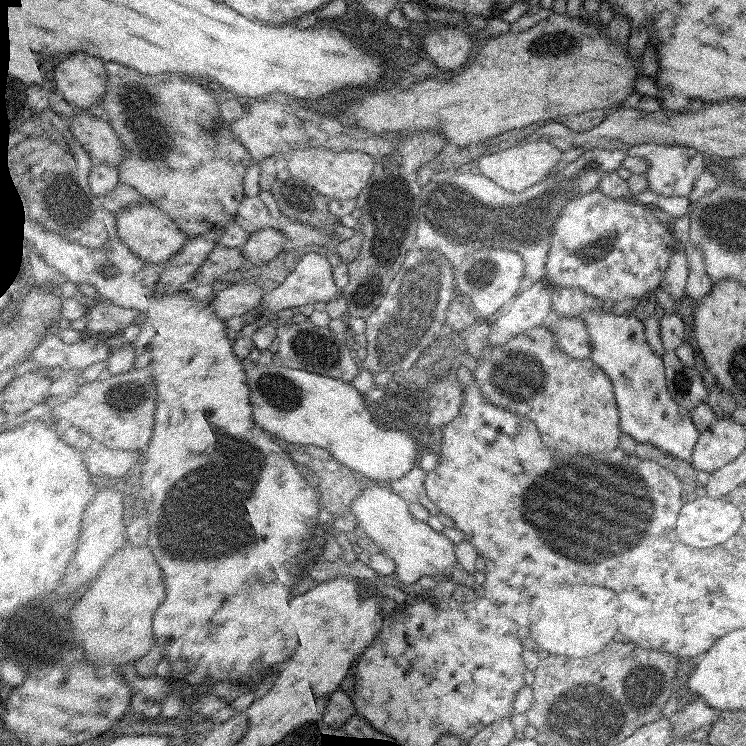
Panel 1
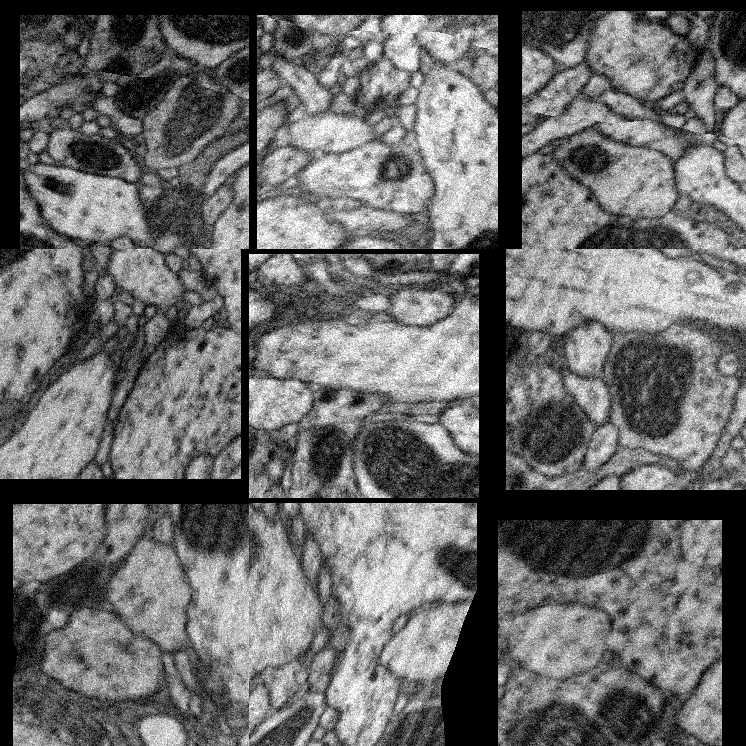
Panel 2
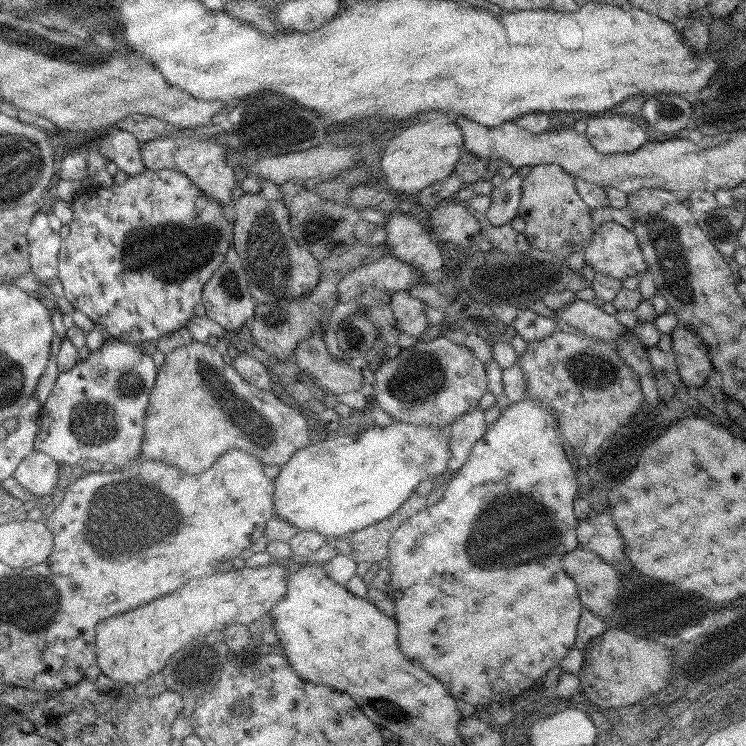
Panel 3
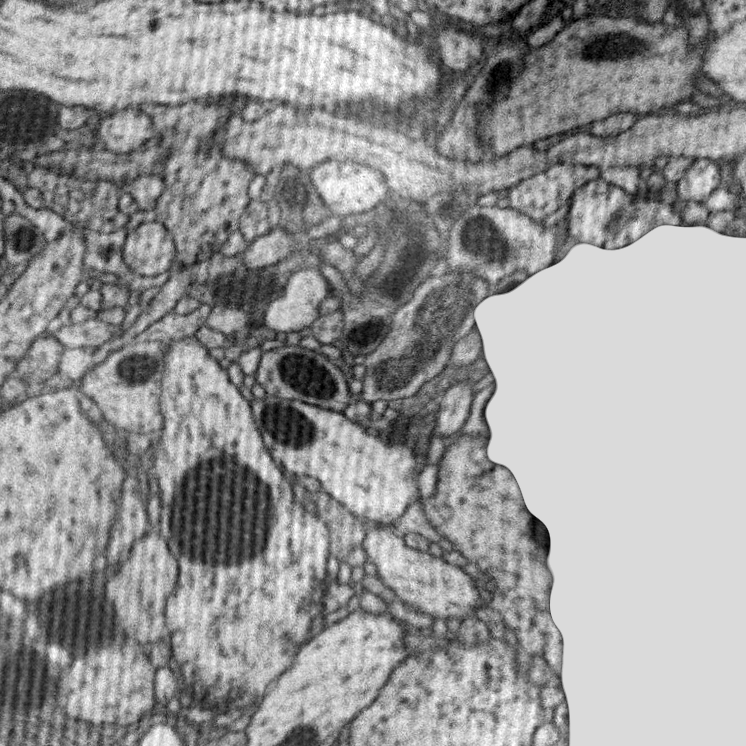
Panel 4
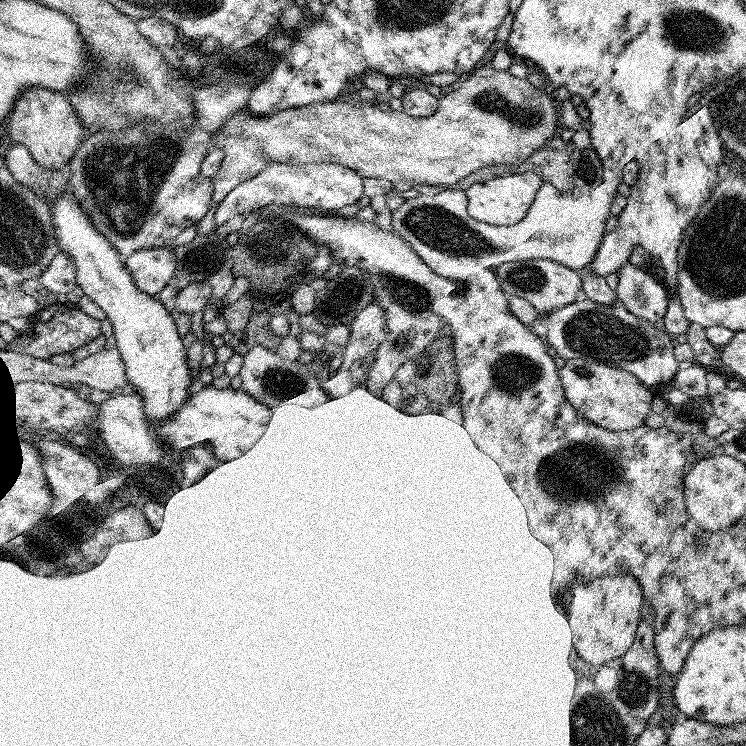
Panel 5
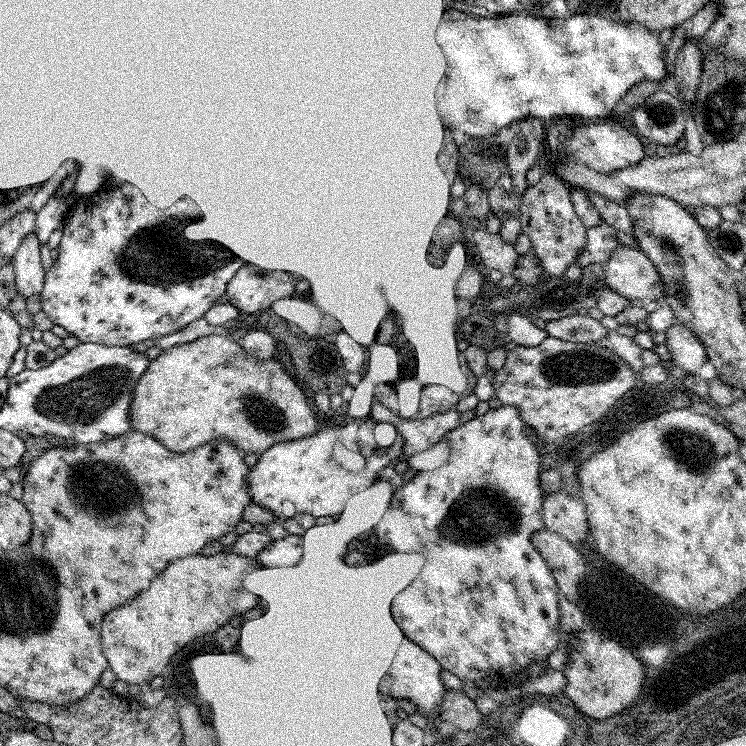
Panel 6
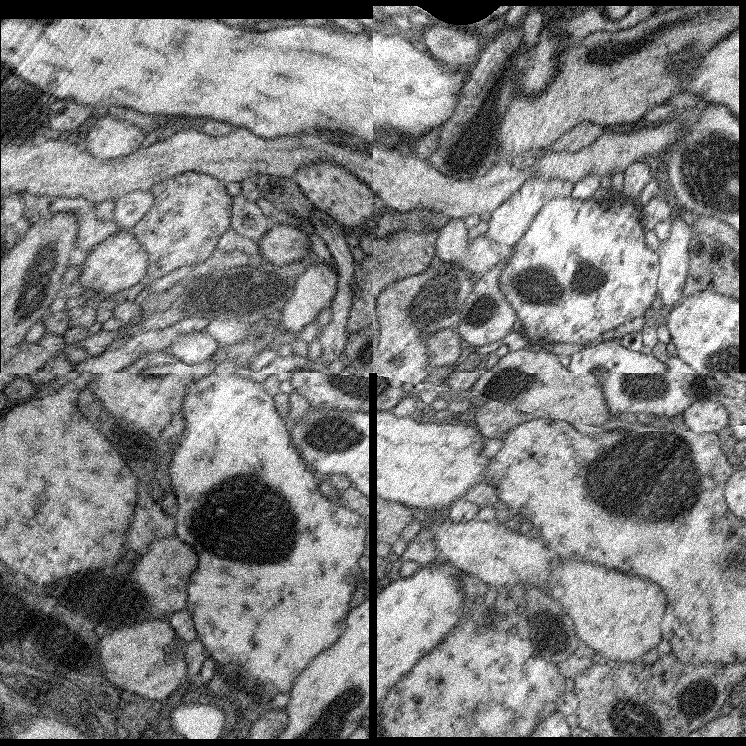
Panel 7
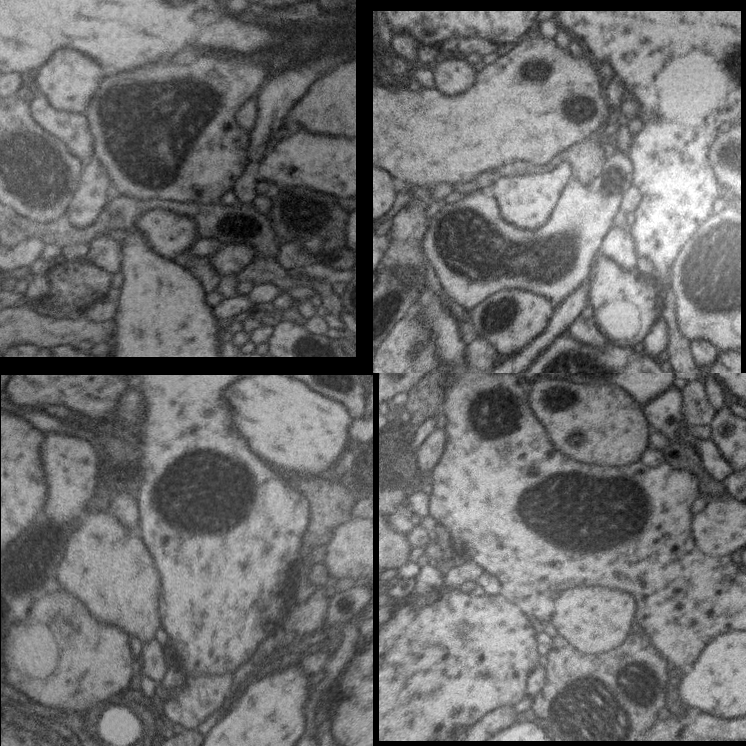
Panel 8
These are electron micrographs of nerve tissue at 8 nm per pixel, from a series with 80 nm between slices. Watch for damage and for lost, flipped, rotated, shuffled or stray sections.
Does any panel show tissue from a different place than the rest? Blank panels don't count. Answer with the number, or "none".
none

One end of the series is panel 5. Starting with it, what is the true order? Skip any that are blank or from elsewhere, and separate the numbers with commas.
5, 8, 2, 1, 4, 7, 3, 6

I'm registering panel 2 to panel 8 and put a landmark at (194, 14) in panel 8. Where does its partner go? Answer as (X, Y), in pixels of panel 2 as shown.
(683, 274)

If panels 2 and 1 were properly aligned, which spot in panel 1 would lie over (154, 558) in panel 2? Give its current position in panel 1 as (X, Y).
(119, 573)

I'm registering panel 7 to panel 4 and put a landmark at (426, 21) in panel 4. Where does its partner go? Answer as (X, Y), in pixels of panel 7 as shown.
(404, 30)

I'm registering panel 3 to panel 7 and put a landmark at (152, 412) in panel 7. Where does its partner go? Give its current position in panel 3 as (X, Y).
(602, 426)

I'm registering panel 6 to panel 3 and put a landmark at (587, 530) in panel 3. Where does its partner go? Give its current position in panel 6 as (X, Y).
(564, 510)

